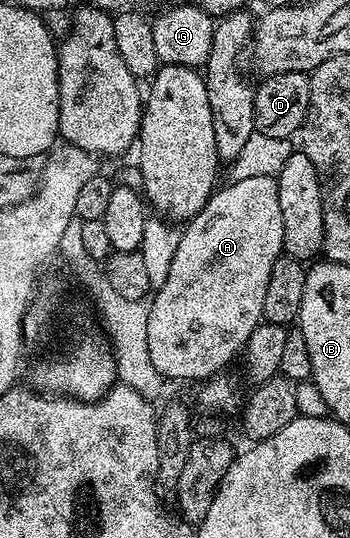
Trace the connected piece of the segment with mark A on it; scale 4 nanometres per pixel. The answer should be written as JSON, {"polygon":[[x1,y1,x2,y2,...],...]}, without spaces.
{"polygon":[[276,176,245,177,228,182,228,187,220,186,209,197,207,204,200,209,193,218,186,220,179,236,177,253,173,253,173,261,167,270,167,276,162,285,154,292,150,300,149,309,149,358,153,360,153,369,163,375,164,380,171,379,195,379,194,381,206,381,213,376,228,370,234,359,246,348,249,341,249,333,257,329,257,325,263,319,263,306,265,305,265,285,269,285,269,269,273,261,284,254,283,250,283,226,281,225,281,201,279,200,279,180]]}

